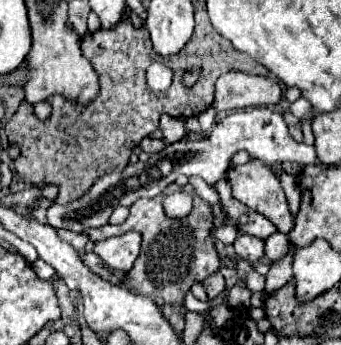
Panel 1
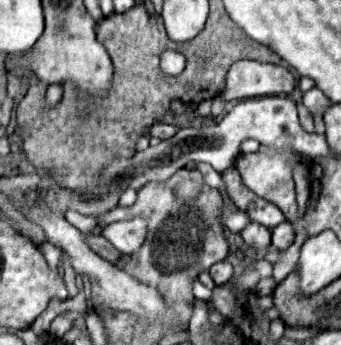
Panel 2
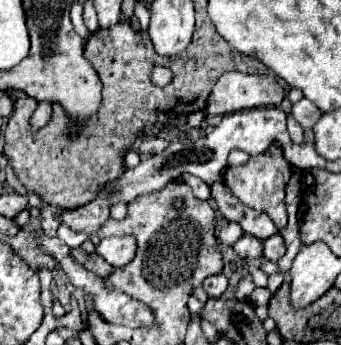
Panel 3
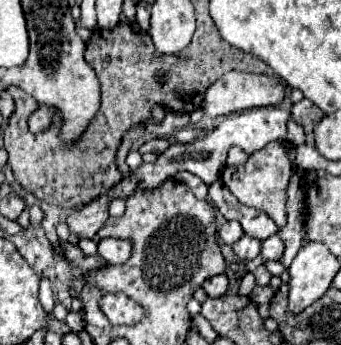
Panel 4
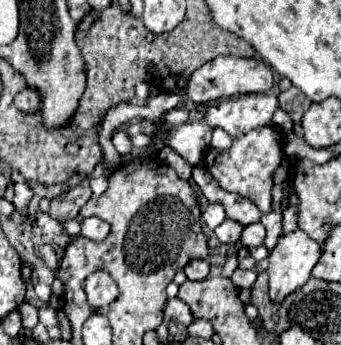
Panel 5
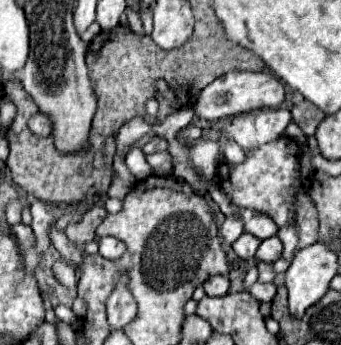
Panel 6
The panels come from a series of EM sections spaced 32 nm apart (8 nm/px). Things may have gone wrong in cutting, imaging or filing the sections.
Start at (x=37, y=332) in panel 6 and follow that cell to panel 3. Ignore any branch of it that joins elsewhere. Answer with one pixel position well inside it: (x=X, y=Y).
(x=55, y=342)

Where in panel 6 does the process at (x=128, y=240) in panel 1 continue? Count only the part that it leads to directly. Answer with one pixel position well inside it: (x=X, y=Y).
(x=111, y=248)

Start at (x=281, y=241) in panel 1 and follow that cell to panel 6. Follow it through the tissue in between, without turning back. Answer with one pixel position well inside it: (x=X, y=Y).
(x=271, y=250)

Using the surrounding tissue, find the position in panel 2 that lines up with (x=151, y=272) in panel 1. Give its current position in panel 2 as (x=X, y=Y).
(x=158, y=257)

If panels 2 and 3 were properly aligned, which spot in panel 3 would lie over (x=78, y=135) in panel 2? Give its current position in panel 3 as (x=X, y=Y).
(x=68, y=152)

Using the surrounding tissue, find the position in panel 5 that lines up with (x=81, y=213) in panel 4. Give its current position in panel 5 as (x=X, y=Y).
(x=65, y=192)

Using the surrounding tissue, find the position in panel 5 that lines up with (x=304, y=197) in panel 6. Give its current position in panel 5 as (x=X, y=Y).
(x=288, y=184)

